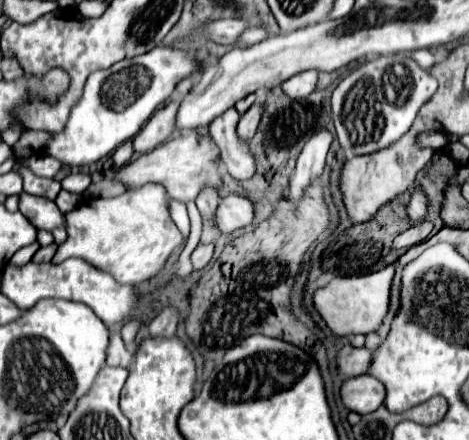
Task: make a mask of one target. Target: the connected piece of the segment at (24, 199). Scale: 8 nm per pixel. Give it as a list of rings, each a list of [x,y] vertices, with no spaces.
[[[26,191],[20,193],[20,213],[24,213],[24,217],[28,217],[28,221],[32,221],[36,229],[52,231],[54,227],[64,225],[64,215],[54,201],[30,195]]]

